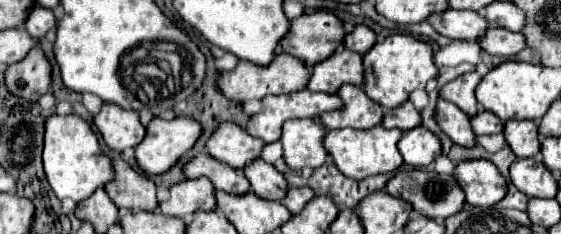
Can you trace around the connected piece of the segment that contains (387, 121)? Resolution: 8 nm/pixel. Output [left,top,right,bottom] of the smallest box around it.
[382,101,420,131]

